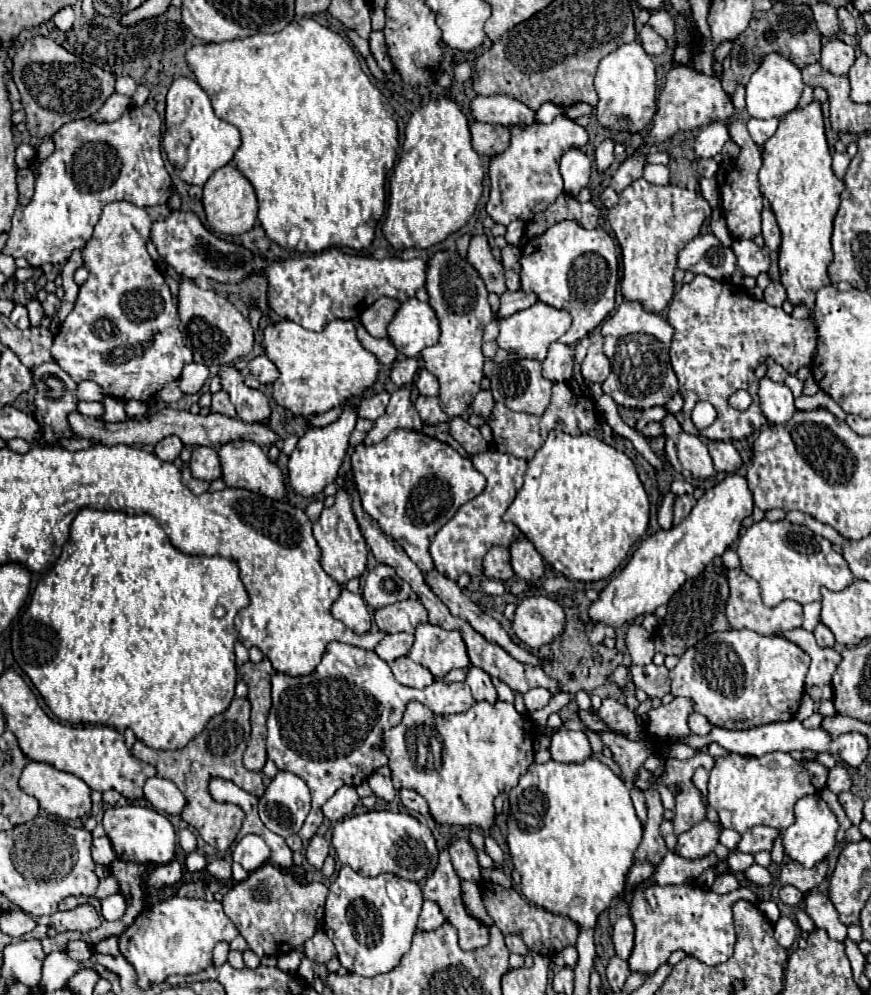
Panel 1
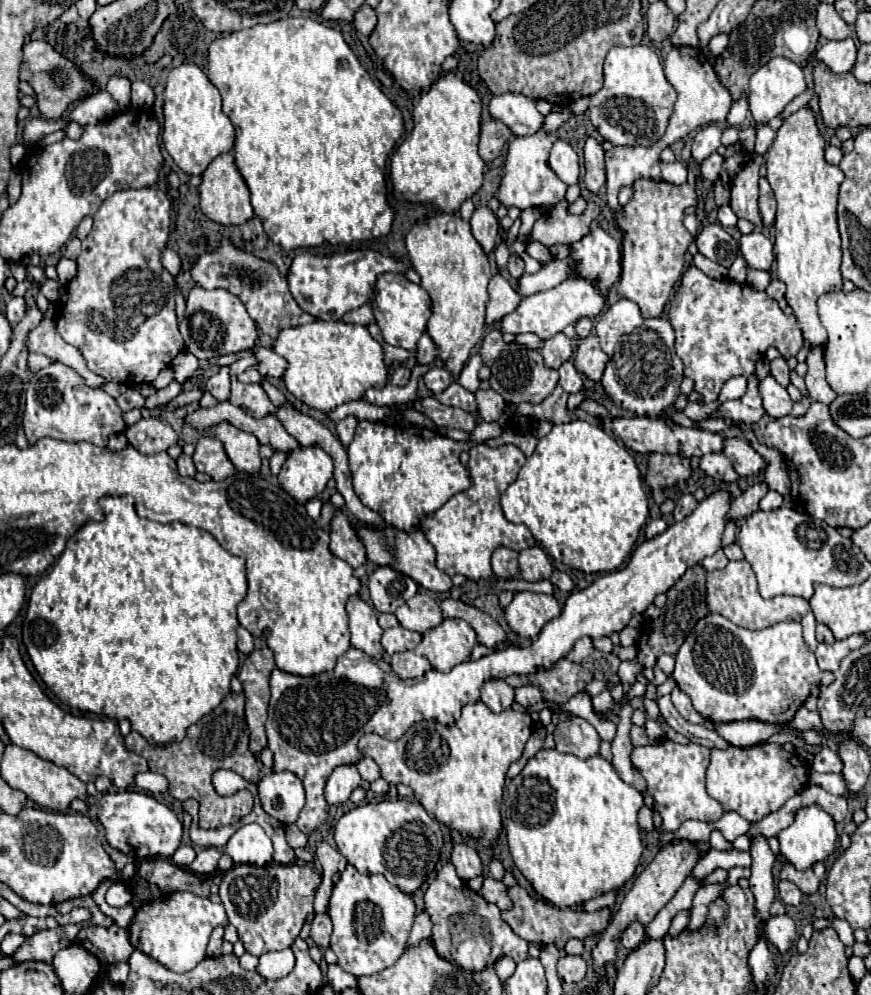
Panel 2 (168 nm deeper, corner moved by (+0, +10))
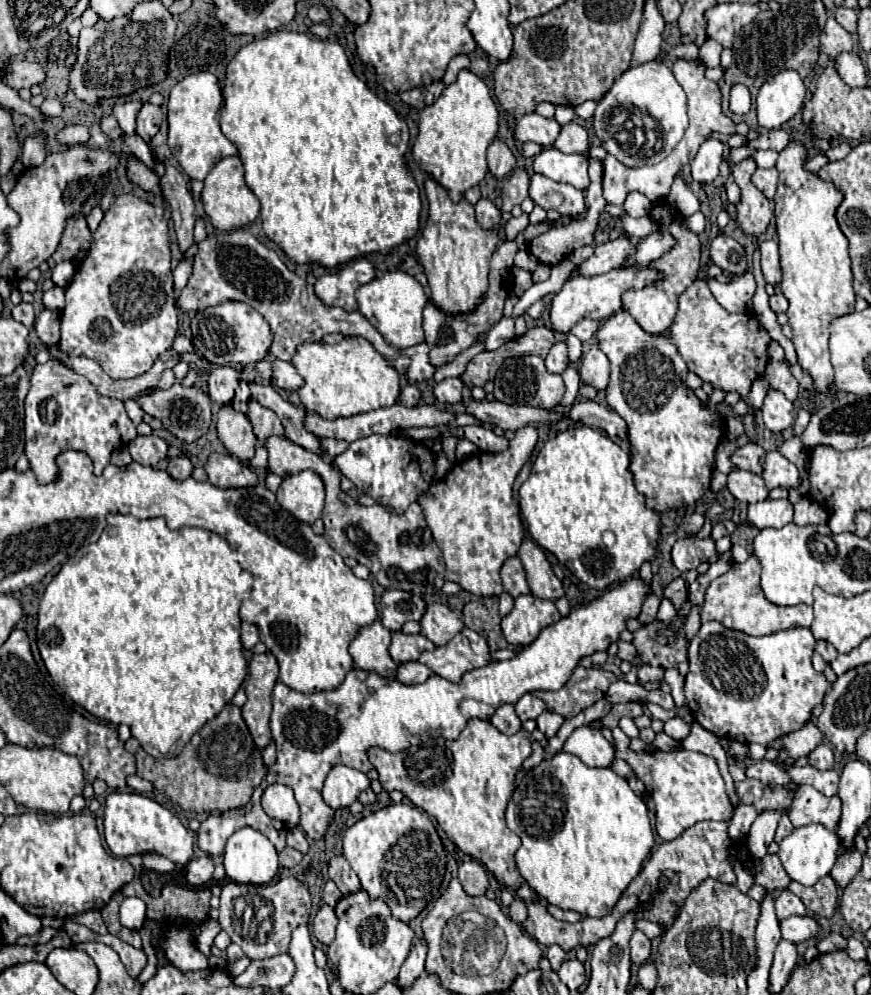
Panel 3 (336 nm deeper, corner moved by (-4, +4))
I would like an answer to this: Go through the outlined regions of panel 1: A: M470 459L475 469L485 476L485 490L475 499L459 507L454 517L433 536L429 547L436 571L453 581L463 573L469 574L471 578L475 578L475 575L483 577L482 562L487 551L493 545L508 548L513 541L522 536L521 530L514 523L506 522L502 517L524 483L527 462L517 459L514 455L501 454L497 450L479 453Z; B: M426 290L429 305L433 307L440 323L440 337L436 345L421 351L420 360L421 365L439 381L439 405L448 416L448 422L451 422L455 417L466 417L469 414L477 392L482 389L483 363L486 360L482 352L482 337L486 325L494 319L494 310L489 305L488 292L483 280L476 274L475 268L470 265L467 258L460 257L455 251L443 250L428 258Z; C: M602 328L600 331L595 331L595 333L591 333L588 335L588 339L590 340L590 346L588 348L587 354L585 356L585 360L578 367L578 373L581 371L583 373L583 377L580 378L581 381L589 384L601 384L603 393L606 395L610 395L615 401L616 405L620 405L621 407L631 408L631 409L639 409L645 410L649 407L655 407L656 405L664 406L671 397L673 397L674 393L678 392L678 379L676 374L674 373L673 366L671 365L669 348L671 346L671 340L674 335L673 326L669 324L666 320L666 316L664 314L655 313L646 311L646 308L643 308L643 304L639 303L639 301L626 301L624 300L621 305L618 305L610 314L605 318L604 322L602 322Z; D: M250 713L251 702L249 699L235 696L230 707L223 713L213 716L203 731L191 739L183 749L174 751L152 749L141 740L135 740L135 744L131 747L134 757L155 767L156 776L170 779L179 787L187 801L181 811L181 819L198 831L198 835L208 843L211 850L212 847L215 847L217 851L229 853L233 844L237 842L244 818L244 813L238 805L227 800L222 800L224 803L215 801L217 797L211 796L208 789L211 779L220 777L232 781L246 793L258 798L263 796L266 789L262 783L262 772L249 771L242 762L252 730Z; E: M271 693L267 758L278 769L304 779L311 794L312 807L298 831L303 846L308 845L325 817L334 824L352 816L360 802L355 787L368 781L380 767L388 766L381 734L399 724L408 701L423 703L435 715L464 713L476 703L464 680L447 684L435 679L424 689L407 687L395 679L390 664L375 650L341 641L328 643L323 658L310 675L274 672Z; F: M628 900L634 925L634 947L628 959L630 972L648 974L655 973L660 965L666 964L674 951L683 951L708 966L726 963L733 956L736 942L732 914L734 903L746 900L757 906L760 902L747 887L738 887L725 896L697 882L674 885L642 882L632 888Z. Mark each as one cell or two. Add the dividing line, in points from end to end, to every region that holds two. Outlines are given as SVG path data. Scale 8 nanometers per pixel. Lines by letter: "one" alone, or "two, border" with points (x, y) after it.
A: one
B: one
C: two, border (600, 331), (603, 338), (603, 351), (610, 363), (610, 370), (602, 384)
D: one
E: two, border (355, 786), (343, 784), (321, 806), (324, 817)
F: one

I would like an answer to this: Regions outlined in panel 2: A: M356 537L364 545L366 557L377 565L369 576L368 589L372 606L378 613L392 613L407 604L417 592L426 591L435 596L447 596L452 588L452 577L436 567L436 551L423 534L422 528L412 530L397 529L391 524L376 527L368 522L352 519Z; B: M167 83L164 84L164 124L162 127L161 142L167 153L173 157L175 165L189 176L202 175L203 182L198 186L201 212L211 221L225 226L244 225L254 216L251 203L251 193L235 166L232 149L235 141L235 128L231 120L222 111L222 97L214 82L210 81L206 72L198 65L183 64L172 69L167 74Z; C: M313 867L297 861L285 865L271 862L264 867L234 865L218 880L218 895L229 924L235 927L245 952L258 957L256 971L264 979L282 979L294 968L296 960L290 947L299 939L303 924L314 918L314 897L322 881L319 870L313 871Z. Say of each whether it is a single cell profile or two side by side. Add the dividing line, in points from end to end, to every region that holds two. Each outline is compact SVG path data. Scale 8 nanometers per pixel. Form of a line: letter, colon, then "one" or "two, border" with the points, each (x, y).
A: two, border (377, 566), (393, 568), (397, 572), (408, 576), (421, 590)
B: two, border (231, 152), (221, 152), (202, 171), (202, 174)
C: two, border (289, 948), (263, 952), (258, 957)

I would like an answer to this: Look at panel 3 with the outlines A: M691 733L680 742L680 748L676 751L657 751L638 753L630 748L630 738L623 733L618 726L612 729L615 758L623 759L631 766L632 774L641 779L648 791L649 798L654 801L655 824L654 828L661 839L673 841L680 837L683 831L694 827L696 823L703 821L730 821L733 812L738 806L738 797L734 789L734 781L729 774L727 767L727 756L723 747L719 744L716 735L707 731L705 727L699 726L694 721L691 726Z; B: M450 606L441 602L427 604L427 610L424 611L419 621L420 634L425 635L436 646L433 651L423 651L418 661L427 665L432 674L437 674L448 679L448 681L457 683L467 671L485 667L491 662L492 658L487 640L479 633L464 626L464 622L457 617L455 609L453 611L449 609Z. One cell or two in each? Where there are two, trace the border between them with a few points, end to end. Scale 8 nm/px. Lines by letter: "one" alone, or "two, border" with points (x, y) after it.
A: two, border (681, 747), (708, 754), (715, 759), (724, 781), (728, 798), (735, 806)
B: two, border (464, 626), (446, 643), (436, 646)

